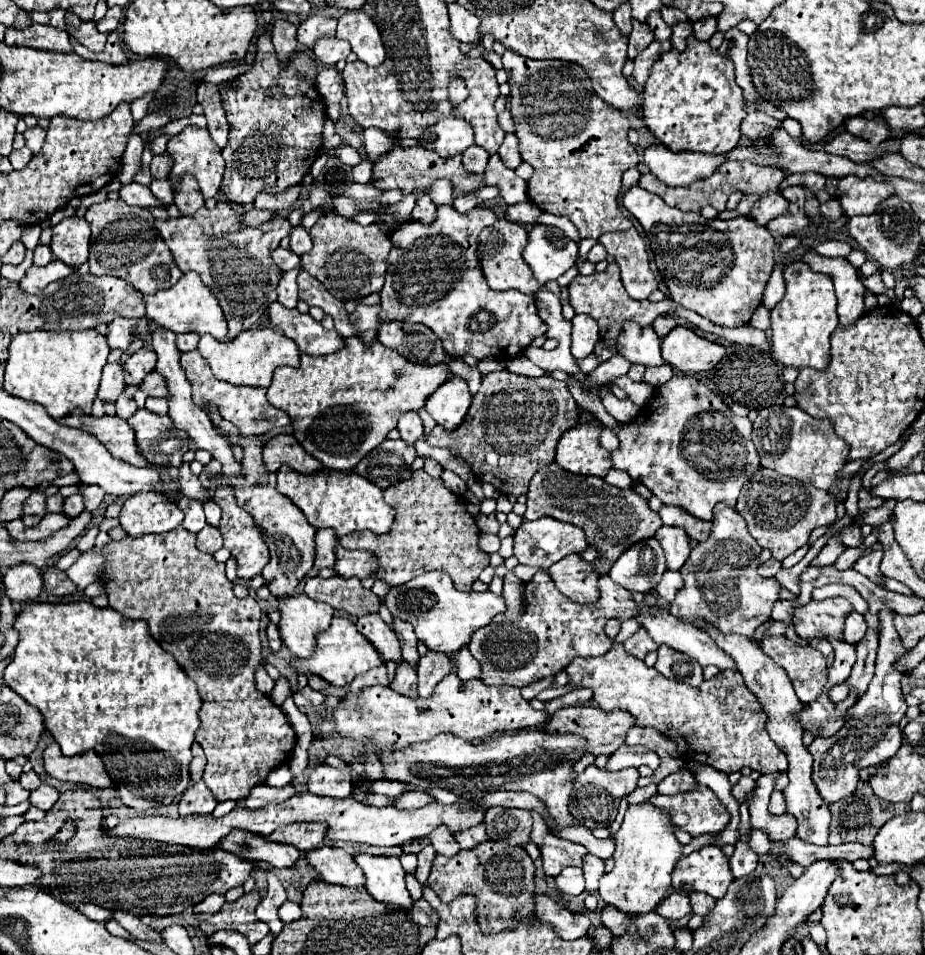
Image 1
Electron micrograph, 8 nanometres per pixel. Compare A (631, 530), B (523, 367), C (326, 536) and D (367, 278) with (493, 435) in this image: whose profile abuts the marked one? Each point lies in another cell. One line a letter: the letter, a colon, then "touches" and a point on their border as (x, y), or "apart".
A: touches (535, 474)
B: touches (523, 374)
C: apart
D: apart

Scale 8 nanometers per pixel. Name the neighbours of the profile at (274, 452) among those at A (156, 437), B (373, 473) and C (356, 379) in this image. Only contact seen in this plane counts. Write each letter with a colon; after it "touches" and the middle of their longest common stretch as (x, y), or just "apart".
A: apart
B: apart
C: touches (308, 452)

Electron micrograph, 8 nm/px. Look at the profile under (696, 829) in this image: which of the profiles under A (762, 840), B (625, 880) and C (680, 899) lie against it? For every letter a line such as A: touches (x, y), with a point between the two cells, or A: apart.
A: apart
B: touches (662, 812)
C: apart

